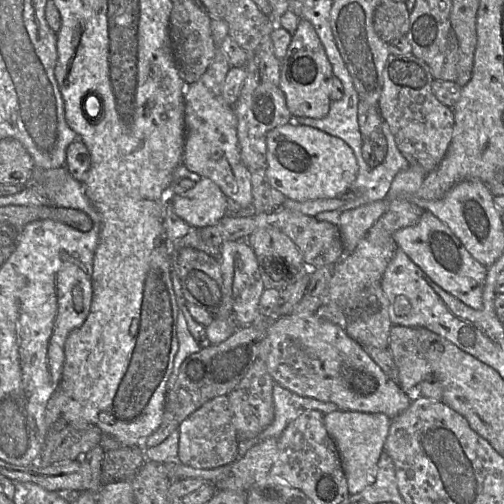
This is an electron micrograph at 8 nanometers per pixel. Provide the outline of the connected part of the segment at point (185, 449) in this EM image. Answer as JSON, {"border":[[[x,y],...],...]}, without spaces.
{"border":[[[227,395],[216,396],[192,412],[179,425],[178,461],[195,468],[212,469],[232,463],[238,455],[237,434]]]}

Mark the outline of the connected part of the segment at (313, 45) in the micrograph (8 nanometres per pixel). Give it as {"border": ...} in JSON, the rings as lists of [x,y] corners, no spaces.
{"border":[[[300,18],[297,30],[283,60],[279,87],[284,93],[286,104],[294,118],[325,118],[331,107],[331,81],[334,77],[325,48],[314,29],[306,19]]]}

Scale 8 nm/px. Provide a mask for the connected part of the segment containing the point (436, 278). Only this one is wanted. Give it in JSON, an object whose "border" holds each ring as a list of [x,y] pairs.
{"border":[[[424,211],[415,225],[397,230],[394,241],[397,247],[443,290],[474,310],[482,309],[488,268],[479,263],[451,229],[434,214]]]}

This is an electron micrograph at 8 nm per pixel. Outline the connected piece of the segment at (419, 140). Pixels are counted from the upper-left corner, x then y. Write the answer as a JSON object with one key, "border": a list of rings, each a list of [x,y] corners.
{"border":[[[390,54],[383,72],[383,90],[378,111],[395,138],[398,149],[412,165],[433,171],[445,157],[454,131],[454,111],[441,103],[432,91],[433,75],[421,59]]]}

